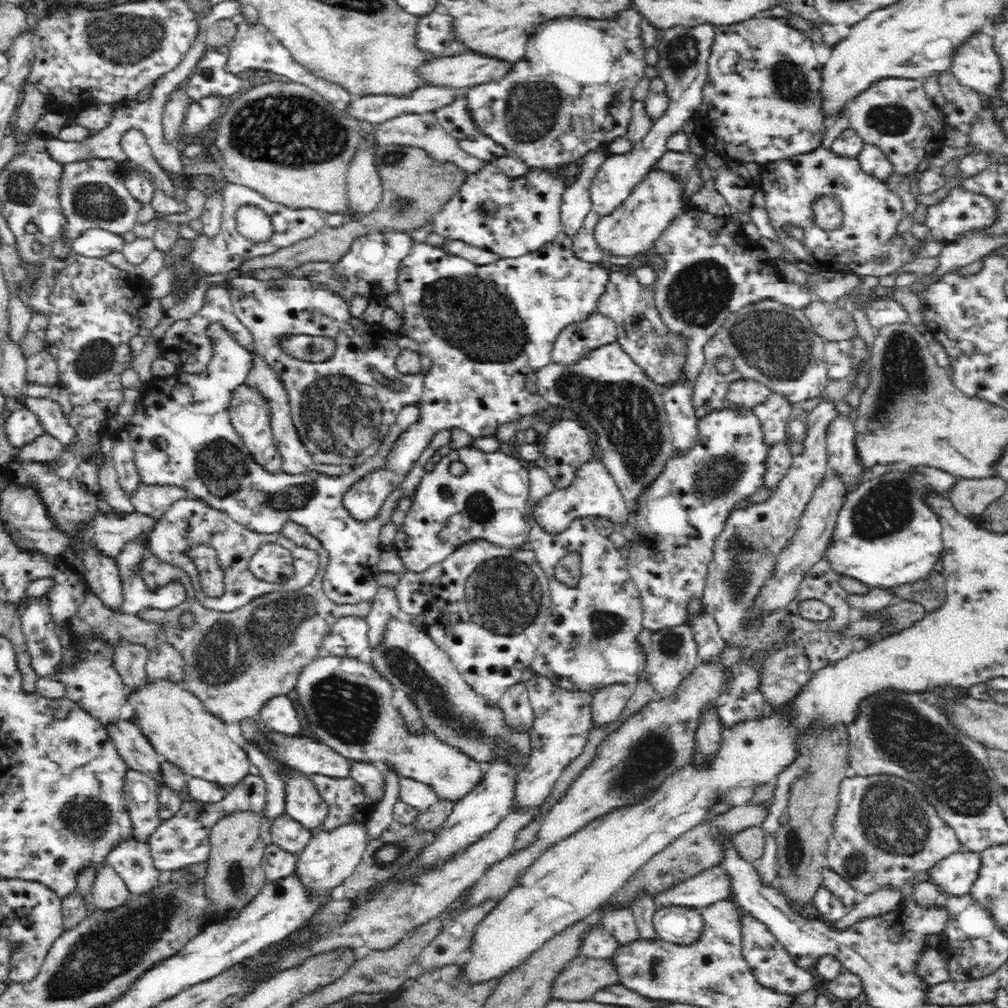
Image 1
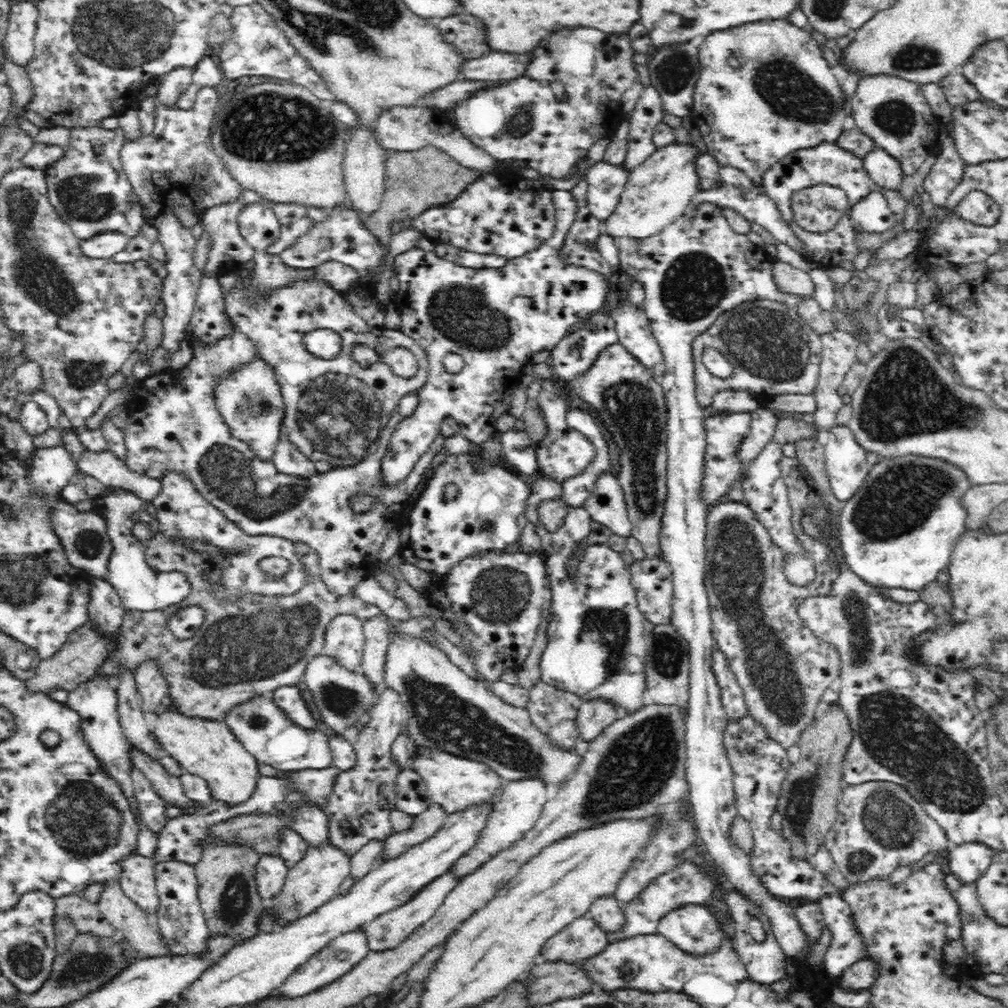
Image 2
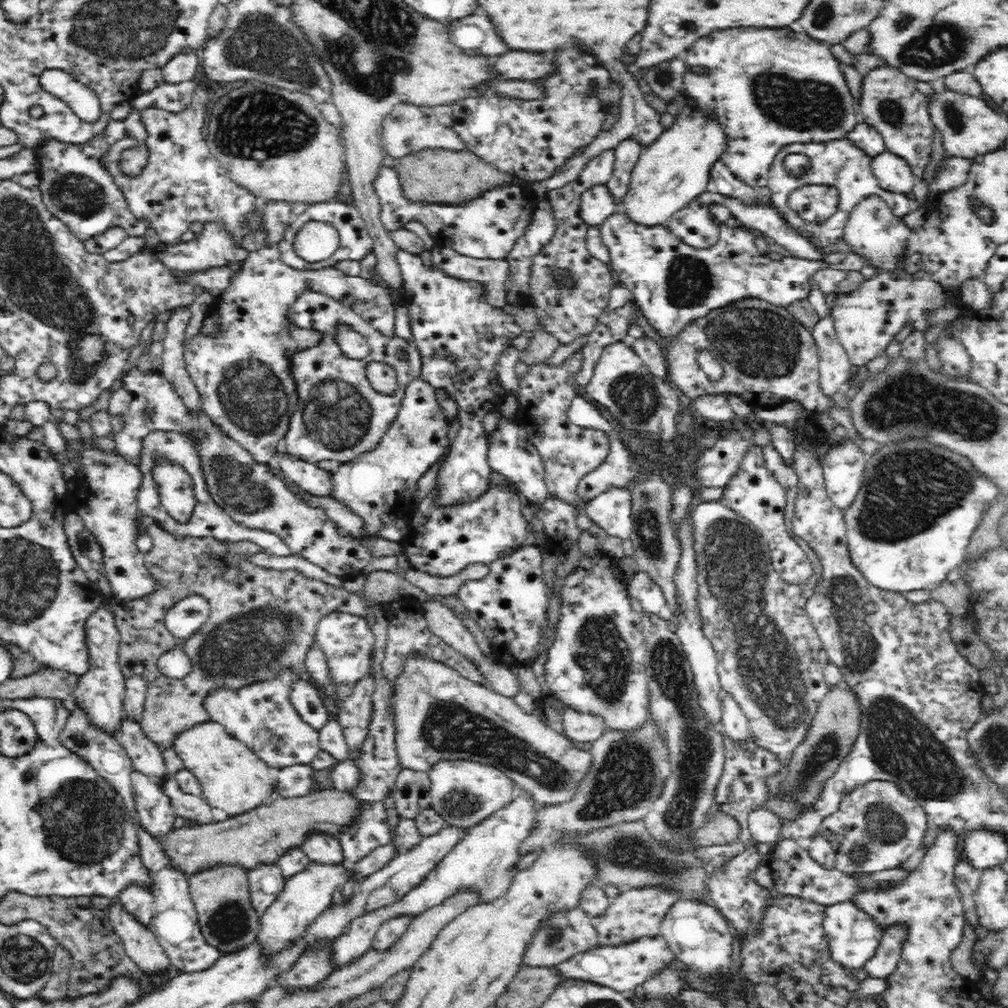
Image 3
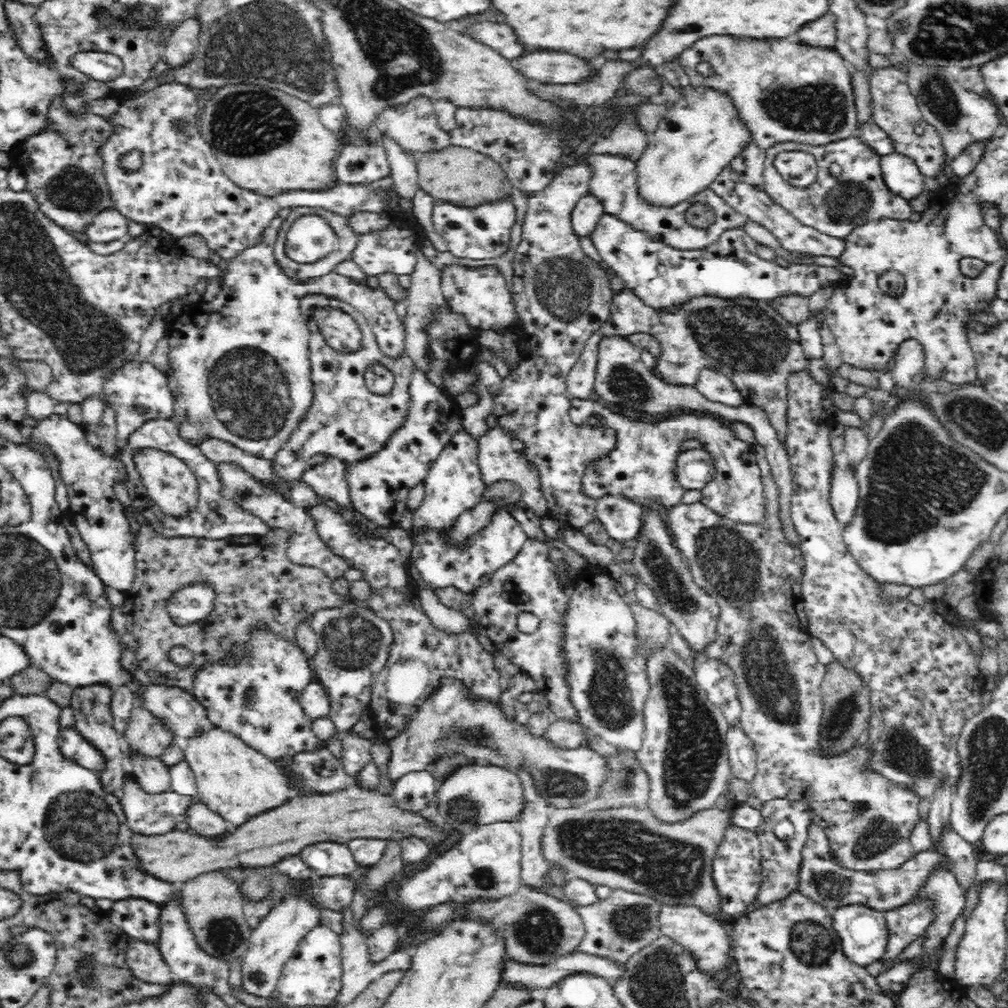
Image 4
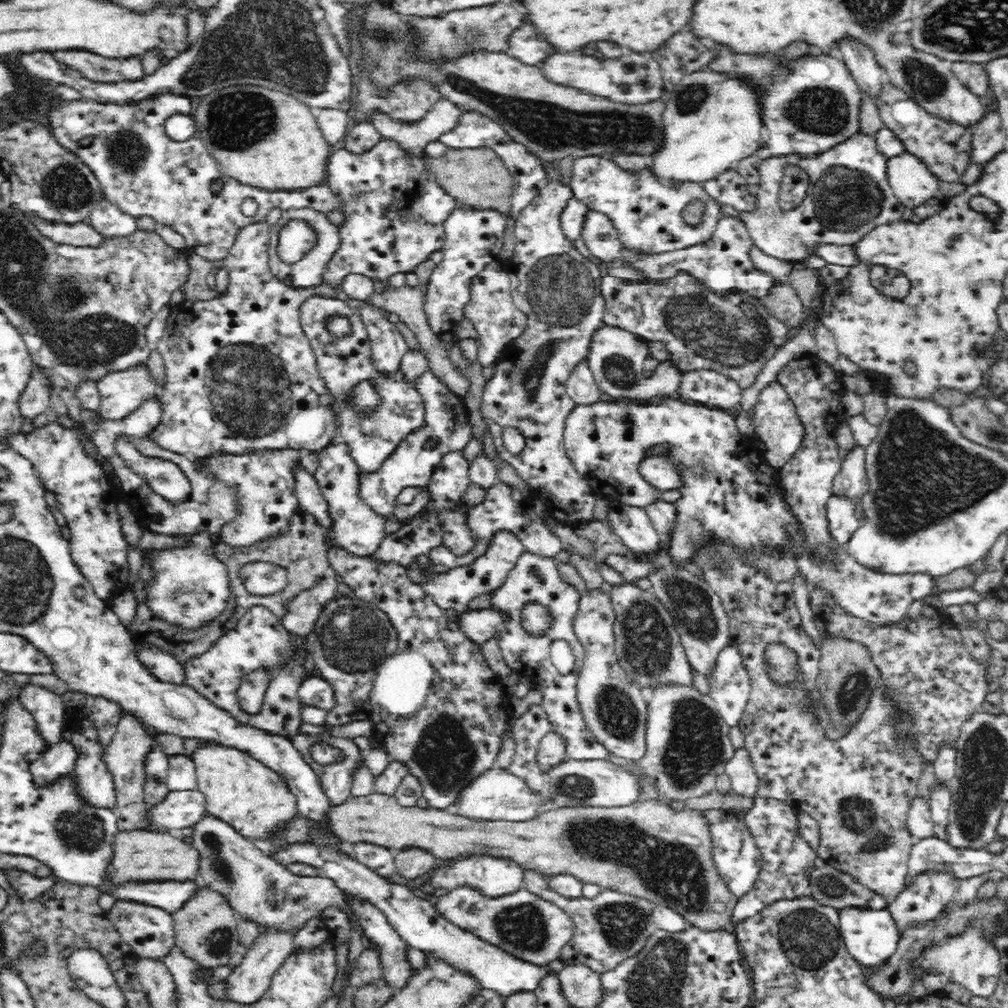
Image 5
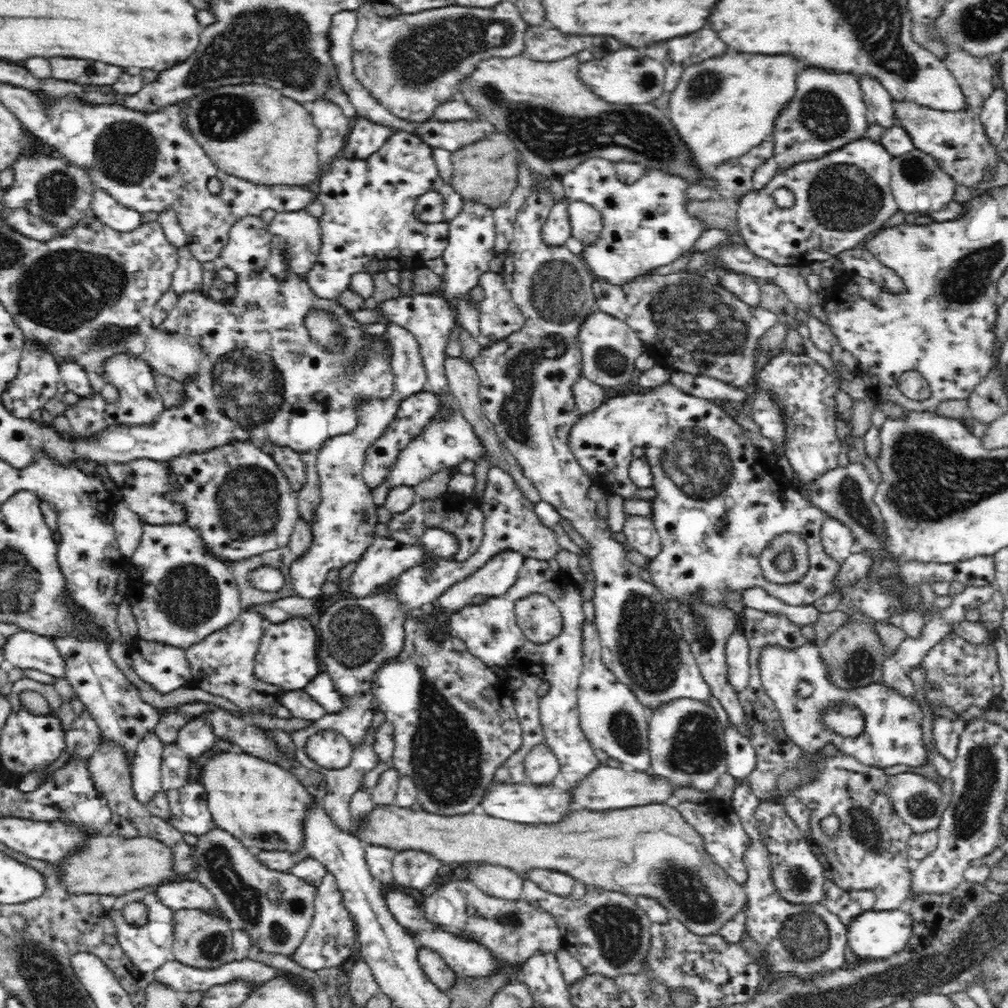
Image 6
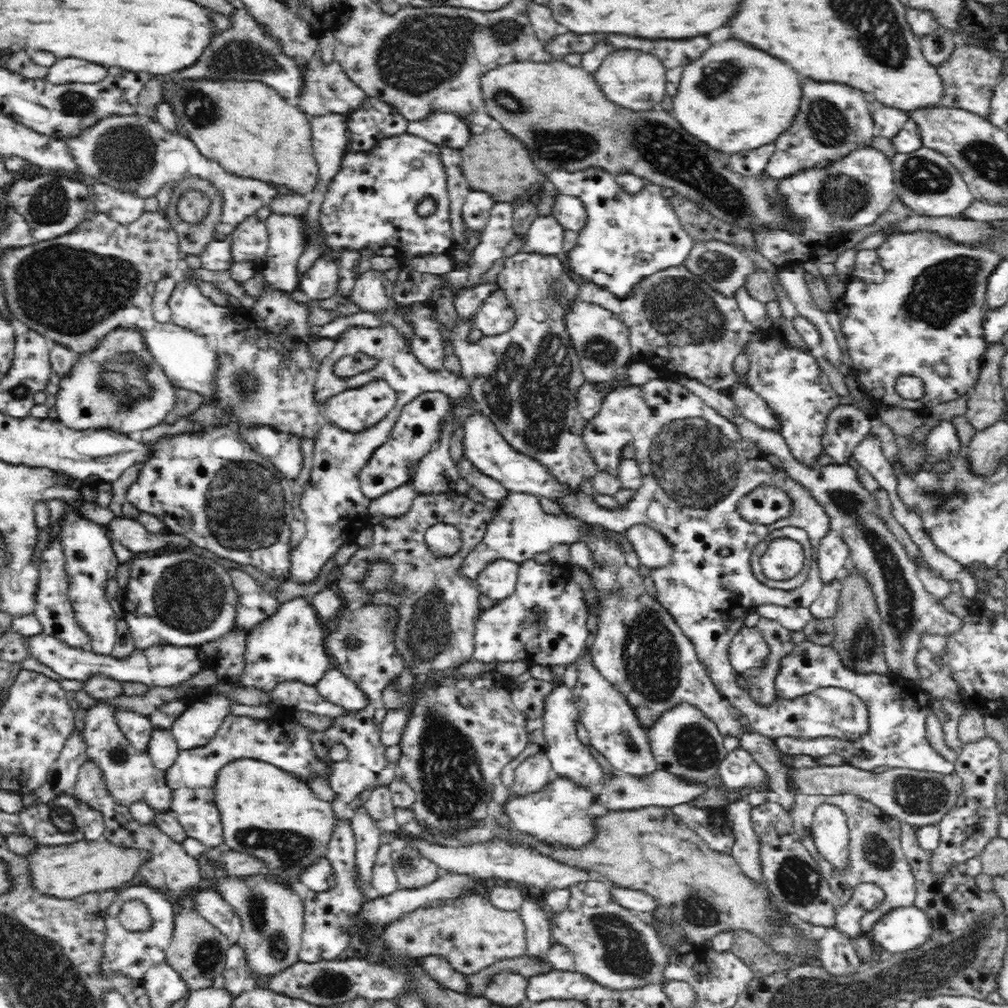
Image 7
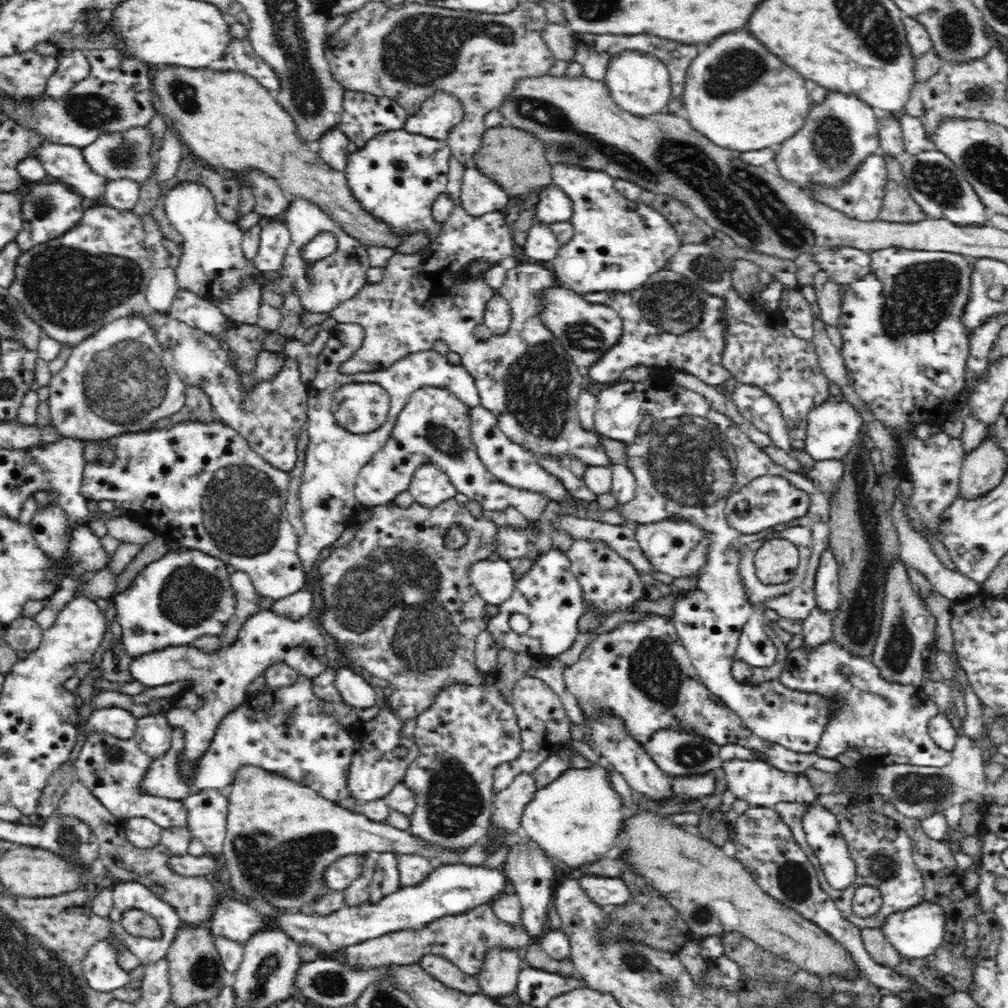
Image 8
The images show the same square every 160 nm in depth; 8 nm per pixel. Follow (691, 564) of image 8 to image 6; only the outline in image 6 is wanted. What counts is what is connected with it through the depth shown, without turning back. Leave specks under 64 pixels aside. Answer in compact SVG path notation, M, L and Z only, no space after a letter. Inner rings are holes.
M628 514L623 530L627 549L634 549L648 560L661 554L661 538L652 519Z

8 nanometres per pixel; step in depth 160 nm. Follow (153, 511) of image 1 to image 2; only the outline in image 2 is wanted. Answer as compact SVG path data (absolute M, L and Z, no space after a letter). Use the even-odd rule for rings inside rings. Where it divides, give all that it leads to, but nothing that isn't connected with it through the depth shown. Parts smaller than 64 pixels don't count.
M74 428L62 432L62 436L64 436L61 444L62 449L66 450L66 453L70 453L70 457L74 459L78 471L81 471L88 476L92 476L92 478L96 478L96 480L100 481L108 488L120 489L134 495L144 502L146 507L149 504L152 504L158 496L162 495L164 486L160 480L131 472L128 469L128 466L116 458L111 451L104 450L104 452L93 452L92 450L89 450L89 448L82 443L82 440L78 437L78 431L74 431Z

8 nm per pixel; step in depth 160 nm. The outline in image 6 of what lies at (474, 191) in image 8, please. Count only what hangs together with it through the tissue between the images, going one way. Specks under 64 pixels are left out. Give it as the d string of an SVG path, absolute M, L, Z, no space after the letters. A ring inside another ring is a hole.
M465 202L463 204L462 210L453 219L450 219L446 224L448 233L448 245L444 253L441 255L444 264L446 265L446 270L444 274L440 276L440 286L438 286L438 292L434 294L412 294L404 295L400 298L394 298L394 300L388 300L388 302L380 302L378 304L378 309L384 311L384 315L390 319L390 322L404 327L409 330L417 339L420 345L420 350L422 357L424 357L424 362L426 365L427 381L424 385L423 390L429 393L436 394L441 391L444 394L449 394L447 392L448 383L444 374L443 358L446 356L445 348L450 340L450 334L452 330L458 326L458 304L469 296L470 290L476 288L479 284L480 275L483 272L490 270L490 260L494 258L498 253L495 252L495 244L497 238L496 234L496 221L494 221L493 209L488 208L484 205L476 204L475 202Z

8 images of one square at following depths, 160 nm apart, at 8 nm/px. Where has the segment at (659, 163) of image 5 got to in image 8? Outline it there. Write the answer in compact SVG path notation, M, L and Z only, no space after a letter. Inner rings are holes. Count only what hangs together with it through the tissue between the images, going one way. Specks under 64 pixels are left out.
M730 32L722 34L714 42L700 52L685 72L684 90L682 93L681 115L692 128L710 138L716 146L746 152L746 150L762 150L766 146L782 144L803 125L808 110L813 105L806 96L804 78L770 54L758 40L754 40L748 32Z

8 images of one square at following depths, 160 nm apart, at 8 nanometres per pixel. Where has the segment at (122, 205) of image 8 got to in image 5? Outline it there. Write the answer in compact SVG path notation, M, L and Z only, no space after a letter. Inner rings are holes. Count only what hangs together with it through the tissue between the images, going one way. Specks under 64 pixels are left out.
M102 199L88 215L88 224L105 238L127 237L136 230L136 218Z

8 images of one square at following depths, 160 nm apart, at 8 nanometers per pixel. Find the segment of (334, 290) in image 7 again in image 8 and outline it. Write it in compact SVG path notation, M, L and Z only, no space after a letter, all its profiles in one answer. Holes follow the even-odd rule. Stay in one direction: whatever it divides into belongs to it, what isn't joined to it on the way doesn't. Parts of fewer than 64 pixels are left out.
M406 129L380 133L369 140L366 146L347 156L343 170L346 186L350 189L359 207L375 221L386 225L391 236L396 237L400 242L408 240L414 234L424 234L432 242L442 234L443 223L434 220L432 206L434 206L434 200L442 192L446 192L450 155L451 150L447 146L447 141L412 134Z

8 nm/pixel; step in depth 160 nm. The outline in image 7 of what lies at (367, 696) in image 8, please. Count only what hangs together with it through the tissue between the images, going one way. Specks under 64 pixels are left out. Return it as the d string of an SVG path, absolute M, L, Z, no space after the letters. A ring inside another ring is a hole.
M336 668L328 669L313 687L326 702L332 702L345 712L352 713L366 706L366 699L360 690Z

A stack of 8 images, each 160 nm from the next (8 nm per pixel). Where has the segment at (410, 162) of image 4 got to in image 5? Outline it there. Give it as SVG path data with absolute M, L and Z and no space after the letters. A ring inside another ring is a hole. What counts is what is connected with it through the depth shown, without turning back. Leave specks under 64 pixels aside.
M442 98L420 122L408 125L379 113L370 120L381 140L398 144L407 158L423 158L426 145L438 141L443 134L450 132L458 124L462 112L458 106Z

